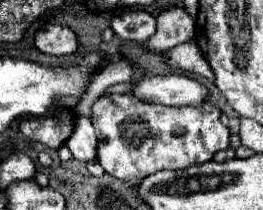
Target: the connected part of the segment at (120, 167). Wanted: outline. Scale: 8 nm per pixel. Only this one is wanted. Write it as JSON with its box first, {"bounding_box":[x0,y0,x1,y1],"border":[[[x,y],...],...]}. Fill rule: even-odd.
{"bounding_box":[92,95,228,181],"border":[[[110,95],[92,105],[92,125],[96,129],[96,159],[106,173],[124,181],[138,181],[162,169],[186,169],[210,161],[216,151],[226,149],[228,129],[220,121],[216,105],[164,107],[144,105],[132,95]]]}

